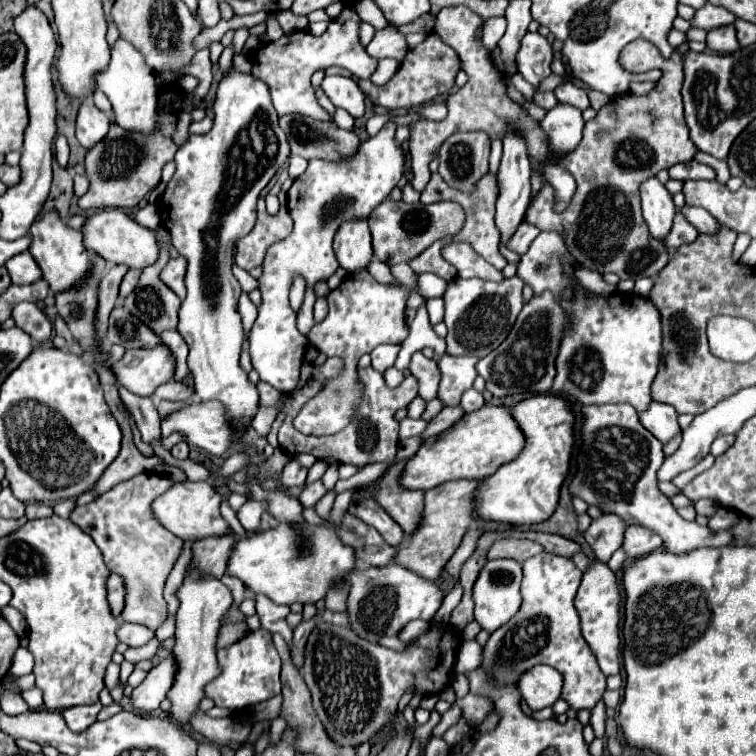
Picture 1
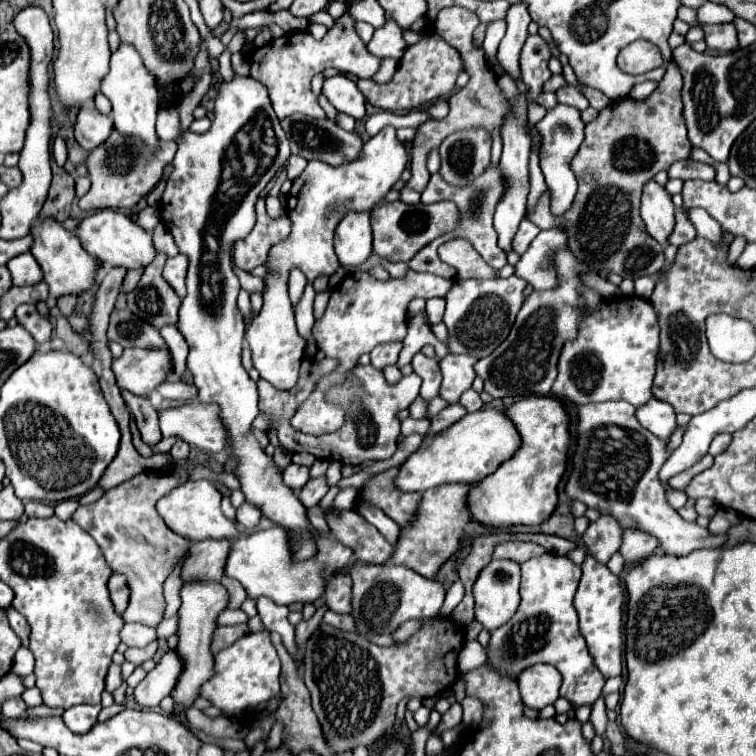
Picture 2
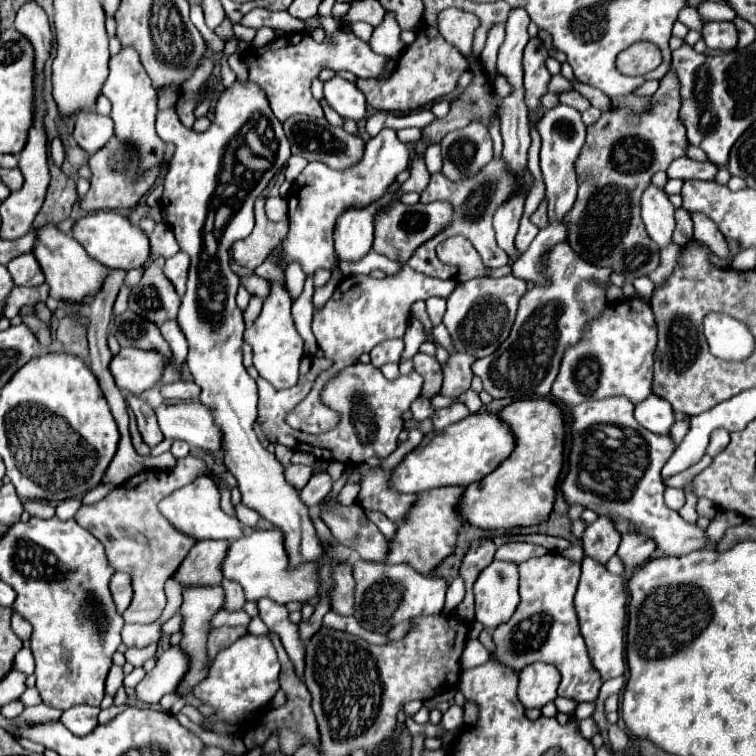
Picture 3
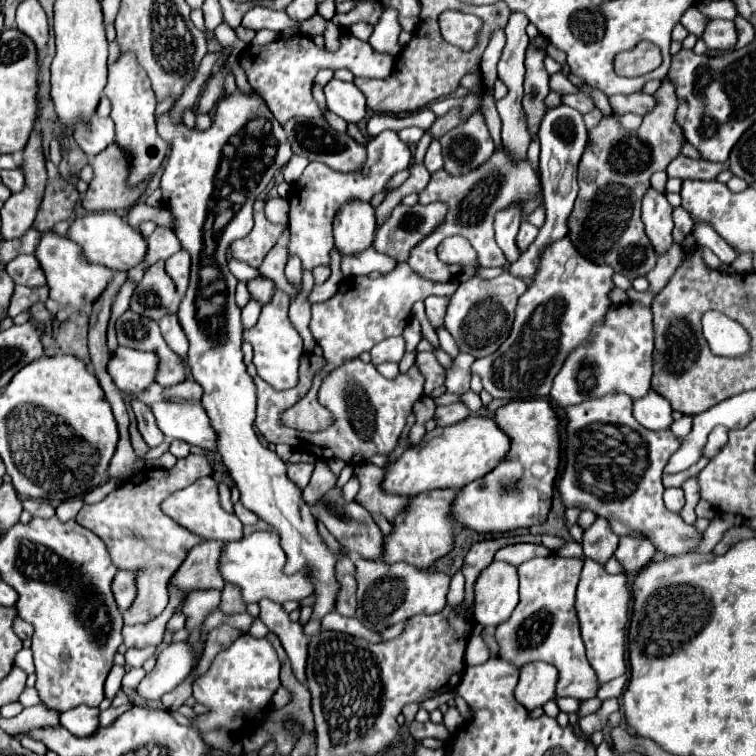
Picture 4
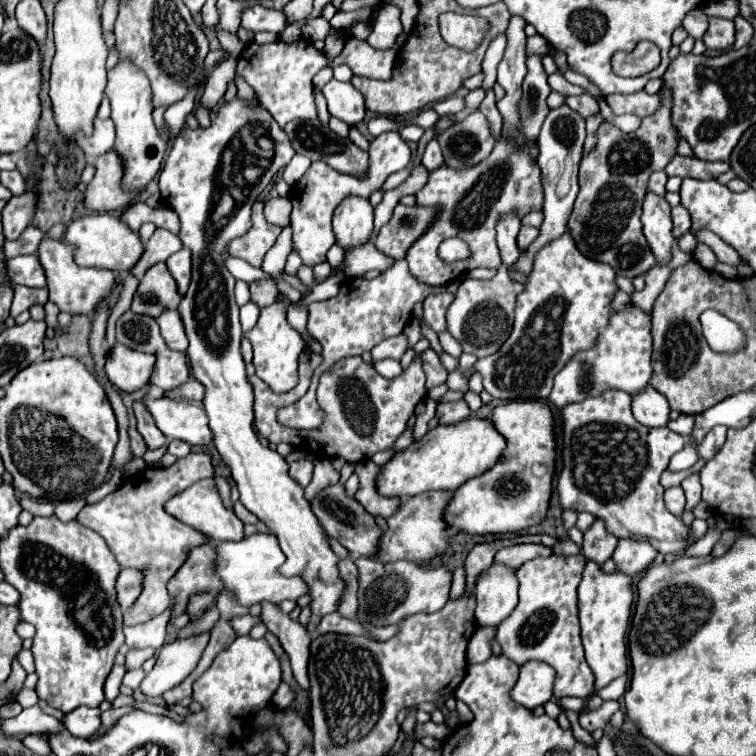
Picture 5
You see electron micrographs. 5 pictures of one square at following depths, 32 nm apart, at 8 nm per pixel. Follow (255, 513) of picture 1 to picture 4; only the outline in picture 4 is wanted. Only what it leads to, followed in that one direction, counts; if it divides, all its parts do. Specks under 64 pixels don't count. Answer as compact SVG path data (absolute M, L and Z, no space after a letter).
M236 502L236 504L234 504L234 514L240 518L240 522L242 522L242 524L256 524L256 522L258 522L258 516L256 516L254 512L246 510L240 502Z

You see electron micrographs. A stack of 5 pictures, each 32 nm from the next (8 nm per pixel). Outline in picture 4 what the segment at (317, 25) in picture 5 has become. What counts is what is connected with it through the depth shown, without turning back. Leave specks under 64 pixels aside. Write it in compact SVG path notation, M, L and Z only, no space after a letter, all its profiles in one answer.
M314 14L312 18L308 18L308 20L304 20L304 22L300 24L300 32L302 32L302 36L306 36L306 38L324 36L324 32L326 32L326 20L324 20L320 14Z

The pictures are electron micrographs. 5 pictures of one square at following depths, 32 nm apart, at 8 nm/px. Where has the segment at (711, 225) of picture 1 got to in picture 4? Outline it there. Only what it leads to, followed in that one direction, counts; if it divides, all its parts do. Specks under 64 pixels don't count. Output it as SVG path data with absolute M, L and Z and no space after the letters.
M698 224L698 226L694 226L694 238L696 238L696 242L700 244L700 246L708 246L718 258L720 258L720 262L726 262L726 264L732 264L734 260L736 260L736 252L734 252L734 248L730 248L716 232L712 232L712 228L708 228L706 224Z

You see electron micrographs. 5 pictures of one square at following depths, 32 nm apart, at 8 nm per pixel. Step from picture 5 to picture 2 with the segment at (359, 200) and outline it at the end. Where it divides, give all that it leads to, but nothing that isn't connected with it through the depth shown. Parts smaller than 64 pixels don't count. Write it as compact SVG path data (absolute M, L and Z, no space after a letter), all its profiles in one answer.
M391 190L385 198L377 203L368 212L348 212L334 234L334 250L338 254L340 264L344 266L358 266L362 264L372 252L372 226L370 214L383 202L392 202L400 199L400 192Z

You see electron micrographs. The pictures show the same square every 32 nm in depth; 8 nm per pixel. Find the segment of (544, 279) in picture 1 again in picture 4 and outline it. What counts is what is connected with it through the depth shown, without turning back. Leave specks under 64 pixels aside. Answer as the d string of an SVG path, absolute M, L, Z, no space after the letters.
M562 104L562 106L546 112L546 116L540 124L538 138L540 138L540 174L542 174L546 222L540 228L540 234L536 236L536 240L530 244L530 248L526 252L522 252L514 264L510 264L510 274L520 276L520 278L532 278L532 272L536 272L536 256L542 252L542 248L568 234L566 220L572 212L572 206L574 206L574 200L578 194L576 174L578 174L578 162L580 162L584 148L586 148L588 130L584 126L580 112Z

